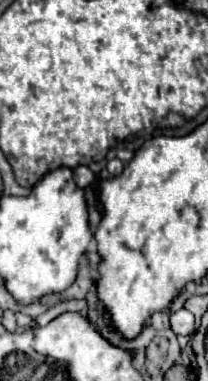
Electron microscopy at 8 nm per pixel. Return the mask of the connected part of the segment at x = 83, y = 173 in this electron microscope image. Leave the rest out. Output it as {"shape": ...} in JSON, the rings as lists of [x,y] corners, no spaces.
{"shape":[[[86,165],[76,167],[72,173],[74,173],[74,181],[76,181],[76,185],[78,185],[80,189],[88,187],[88,185],[94,181],[94,171],[92,171],[90,167],[86,167]]]}

